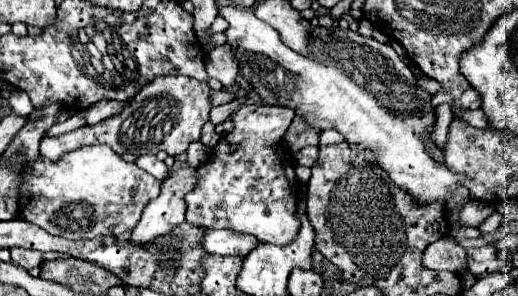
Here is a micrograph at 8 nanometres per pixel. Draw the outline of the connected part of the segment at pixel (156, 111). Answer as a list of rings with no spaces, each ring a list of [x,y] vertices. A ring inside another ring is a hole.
[[[156,76],[150,80],[142,90],[128,100],[126,108],[122,108],[112,118],[98,122],[96,126],[82,126],[74,132],[62,136],[44,136],[40,142],[40,154],[48,160],[58,160],[62,154],[92,146],[92,144],[106,144],[116,154],[156,154],[166,150],[170,156],[178,156],[186,152],[188,144],[200,140],[200,130],[208,122],[210,112],[210,86],[208,82],[194,80],[190,76]]]

